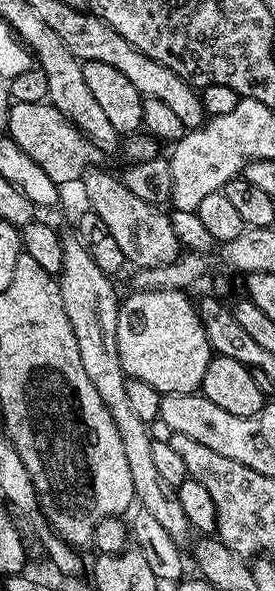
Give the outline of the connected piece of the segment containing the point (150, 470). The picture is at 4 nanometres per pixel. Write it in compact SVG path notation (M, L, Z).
M68 238L62 240L63 246L63 266L60 275L57 277L58 293L62 295L62 305L68 314L68 322L72 322L72 332L76 334L76 346L80 346L80 362L84 362L84 370L88 373L88 378L92 381L92 386L96 386L96 392L100 398L104 398L104 406L108 406L108 414L112 414L112 422L116 422L116 430L120 434L120 442L124 442L124 455L128 457L128 470L132 473L132 484L134 486L134 499L148 514L153 514L160 526L170 537L172 542L179 546L186 546L191 543L192 529L185 516L183 508L180 506L178 489L168 486L164 482L164 477L160 475L160 469L156 467L156 462L152 459L152 433L149 432L147 421L141 420L132 411L132 405L128 402L128 394L124 390L128 379L122 370L122 363L118 357L118 347L116 346L116 326L118 325L118 306L120 296L114 293L114 284L111 277L88 254L88 250L83 246L81 240Z

